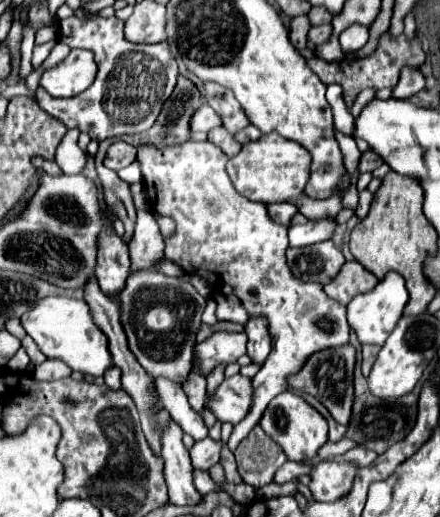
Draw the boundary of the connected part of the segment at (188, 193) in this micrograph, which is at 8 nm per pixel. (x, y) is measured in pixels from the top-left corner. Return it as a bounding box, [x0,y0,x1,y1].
[137,141,349,451]

